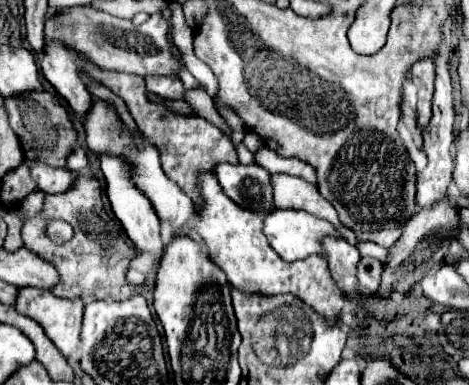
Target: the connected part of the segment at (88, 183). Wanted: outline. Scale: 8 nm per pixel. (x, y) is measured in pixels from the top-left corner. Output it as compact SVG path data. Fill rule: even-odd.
M82 173L76 175L76 185L68 193L46 195L46 205L42 213L24 221L22 237L28 249L40 253L40 257L56 265L60 273L60 285L56 285L52 293L64 299L74 297L82 297L84 301L98 301L106 297L118 299L120 289L126 285L128 265L138 255L138 249L128 237L124 237L116 219L104 211L102 187L98 179L86 177ZM48 219L64 219L66 223L70 223L74 229L74 237L66 243L52 243L50 237L46 235Z

